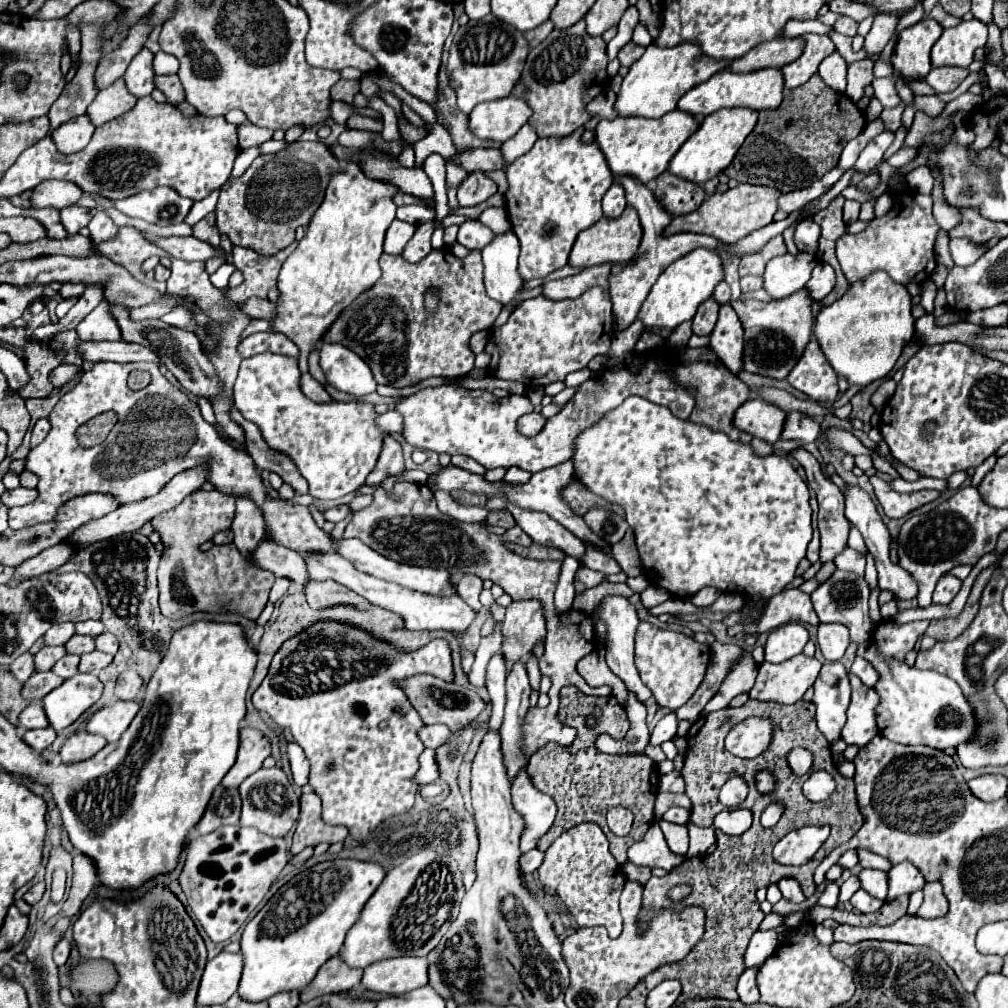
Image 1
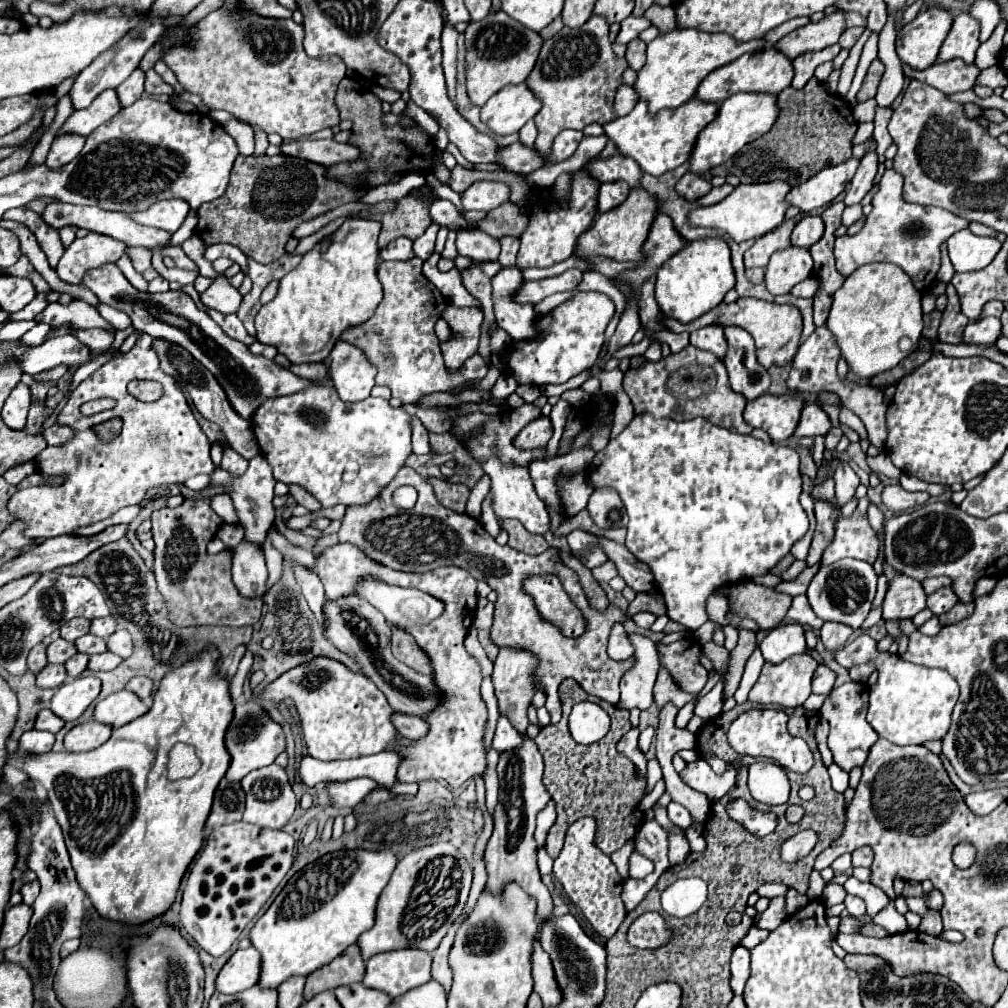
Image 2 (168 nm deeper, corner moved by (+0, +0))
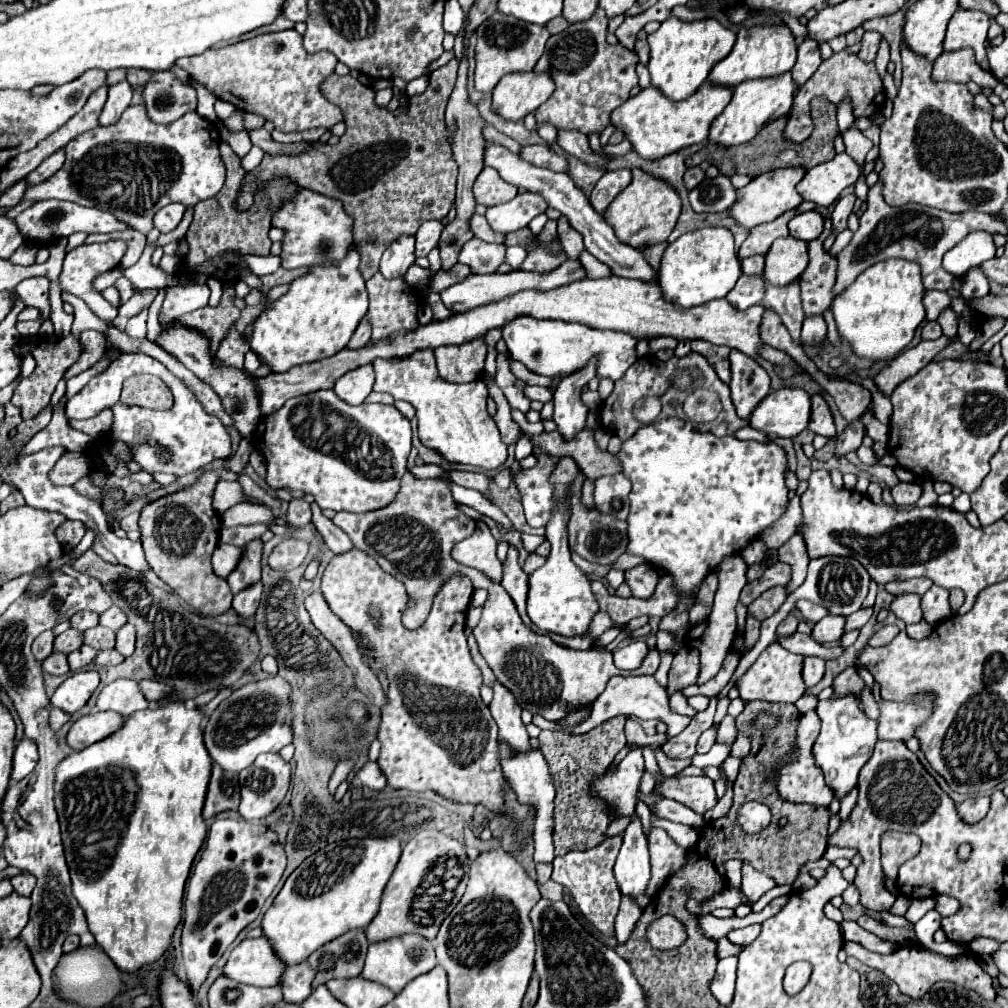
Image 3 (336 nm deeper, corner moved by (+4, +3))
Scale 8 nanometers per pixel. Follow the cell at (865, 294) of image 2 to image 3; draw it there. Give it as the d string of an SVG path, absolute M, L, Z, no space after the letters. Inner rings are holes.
M884 260L866 268L844 292L832 302L832 314L840 336L850 344L858 358L866 360L892 360L914 338L914 330L926 318L922 306L924 286L920 268L906 260Z

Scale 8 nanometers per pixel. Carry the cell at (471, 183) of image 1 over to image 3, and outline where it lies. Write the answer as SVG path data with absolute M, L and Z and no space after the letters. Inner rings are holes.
M488 166L480 172L480 176L474 182L474 198L478 204L484 204L484 206L510 202L516 194L518 194L518 188L504 182L500 174Z

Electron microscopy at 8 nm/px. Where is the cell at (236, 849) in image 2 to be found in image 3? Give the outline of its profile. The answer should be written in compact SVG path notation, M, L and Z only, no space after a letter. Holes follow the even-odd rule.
M216 820L206 838L206 846L200 854L200 860L194 864L194 870L188 878L184 892L184 926L182 926L182 956L186 966L186 978L192 986L192 992L198 992L200 984L208 976L208 970L220 960L224 950L236 940L236 936L260 914L266 898L272 894L280 882L286 868L286 852L278 842L278 834L262 822L246 820Z

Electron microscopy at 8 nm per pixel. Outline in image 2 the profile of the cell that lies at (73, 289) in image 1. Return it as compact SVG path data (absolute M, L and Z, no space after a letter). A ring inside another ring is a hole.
M74 299L70 305L50 303L38 317L34 317L36 323L48 323L50 327L62 327L70 325L72 333L84 331L84 329L106 329L114 331L108 321L104 321L96 309L80 299Z

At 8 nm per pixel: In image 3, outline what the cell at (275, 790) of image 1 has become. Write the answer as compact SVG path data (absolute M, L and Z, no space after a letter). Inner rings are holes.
M260 754L252 766L240 772L244 820L268 818L284 800L290 786L290 764L280 754Z

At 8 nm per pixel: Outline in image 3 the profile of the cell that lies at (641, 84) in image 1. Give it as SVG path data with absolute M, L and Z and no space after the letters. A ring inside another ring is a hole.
M670 16L654 34L648 36L650 84L670 100L684 100L700 88L714 64L730 54L735 42L736 33L714 18L682 22Z

